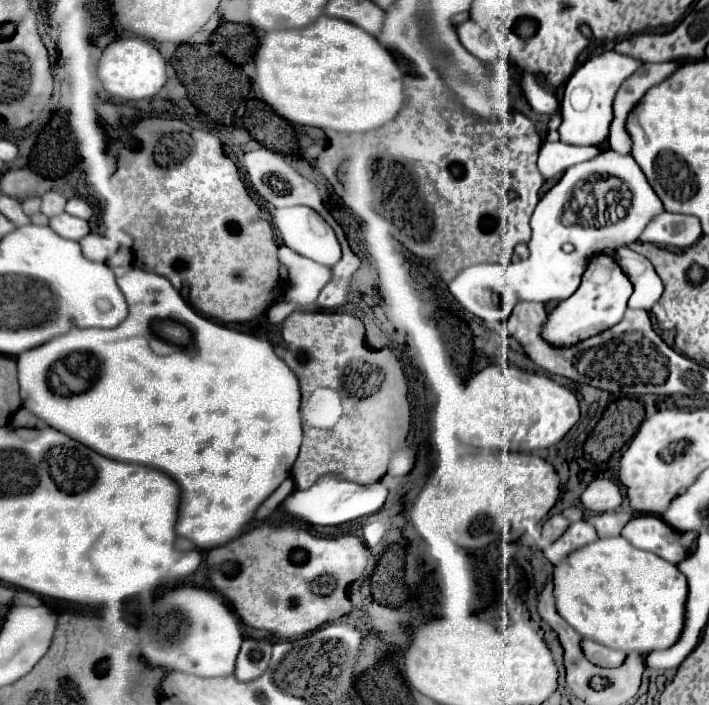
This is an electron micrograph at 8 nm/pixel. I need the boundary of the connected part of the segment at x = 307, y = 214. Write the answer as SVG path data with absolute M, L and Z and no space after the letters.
M280 208L274 212L272 222L276 224L284 244L294 252L330 268L340 260L340 244L334 230L312 208Z

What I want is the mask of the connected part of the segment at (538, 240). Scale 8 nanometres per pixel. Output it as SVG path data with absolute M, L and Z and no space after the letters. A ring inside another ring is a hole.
M612 148L602 150L598 156L568 168L564 172L564 176L560 178L560 182L556 186L552 186L540 198L540 202L538 202L538 206L532 214L532 220L530 220L530 226L532 226L532 240L528 242L530 258L516 264L516 266L506 266L506 288L494 288L494 270L492 270L492 274L486 272L486 282L492 282L492 284L486 284L486 286L492 288L492 292L496 292L496 296L482 294L482 290L476 296L476 284L472 284L472 266L468 266L448 284L448 290L474 316L478 316L486 322L496 322L496 320L498 322L508 322L508 318L510 318L510 314L512 314L512 310L518 302L550 302L550 300L564 300L566 296L570 296L570 292L546 292L546 272L550 272L550 276L554 276L554 280L562 280L562 276L566 276L566 280L580 280L584 270L588 268L588 262L598 254L606 254L606 256L614 258L614 262L620 264L622 272L632 280L634 294L632 294L632 304L628 304L628 308L650 312L652 306L660 300L660 296L664 292L662 280L658 278L652 264L638 264L636 266L634 264L636 254L632 250L624 248L624 244L634 242L642 234L642 230L648 226L648 222L652 222L652 218L656 218L662 212L664 212L664 204L660 202L656 192L650 188L644 172L638 168L634 158L626 156L626 154L620 154ZM564 242L574 244L576 250L572 254L566 254L562 250Z

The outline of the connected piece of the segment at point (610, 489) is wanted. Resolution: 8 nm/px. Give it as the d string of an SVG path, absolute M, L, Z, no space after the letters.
M608 478L592 480L586 490L580 494L580 502L586 510L592 512L610 512L622 504L622 494L616 482Z

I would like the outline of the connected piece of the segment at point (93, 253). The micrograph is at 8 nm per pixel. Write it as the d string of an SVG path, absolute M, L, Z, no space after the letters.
M88 234L80 240L82 254L92 262L106 262L114 254L114 244L100 234Z

